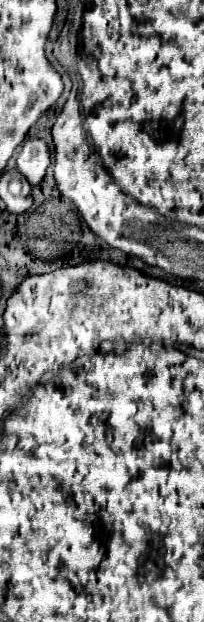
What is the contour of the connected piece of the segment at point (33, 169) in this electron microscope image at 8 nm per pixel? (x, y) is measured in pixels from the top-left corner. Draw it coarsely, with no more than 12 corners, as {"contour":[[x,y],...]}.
{"contour":[[26,140],[18,170],[30,184],[42,182],[50,152],[42,140]]}

